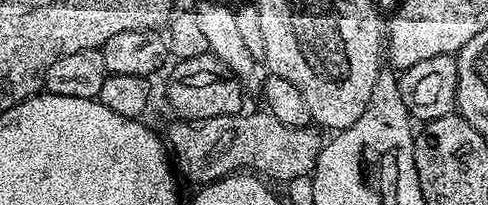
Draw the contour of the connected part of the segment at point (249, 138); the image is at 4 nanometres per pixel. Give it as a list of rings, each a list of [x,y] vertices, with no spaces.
[[[267,109],[259,110],[253,115],[241,113],[170,124],[166,143],[174,156],[179,174],[184,174],[195,185],[212,183],[215,179],[239,172],[241,168],[260,177],[273,175],[280,185],[288,184],[294,177],[311,175],[316,158],[320,156],[321,132],[312,125],[282,125],[278,117],[274,117]]]

